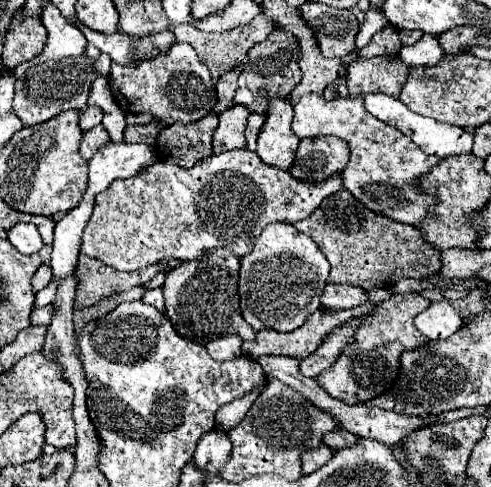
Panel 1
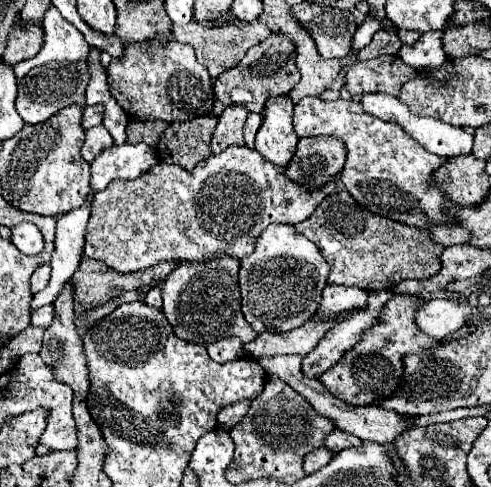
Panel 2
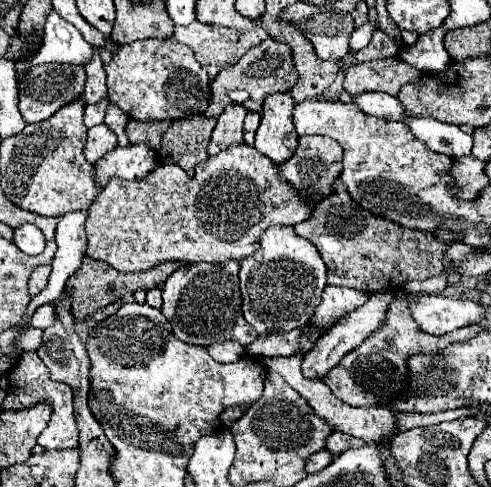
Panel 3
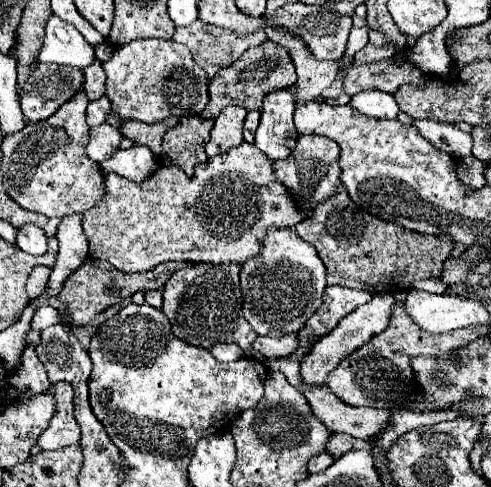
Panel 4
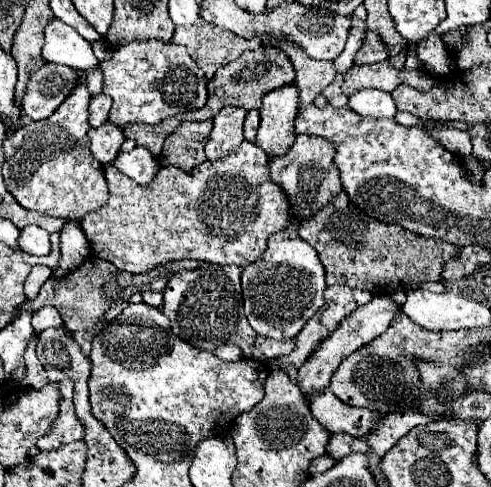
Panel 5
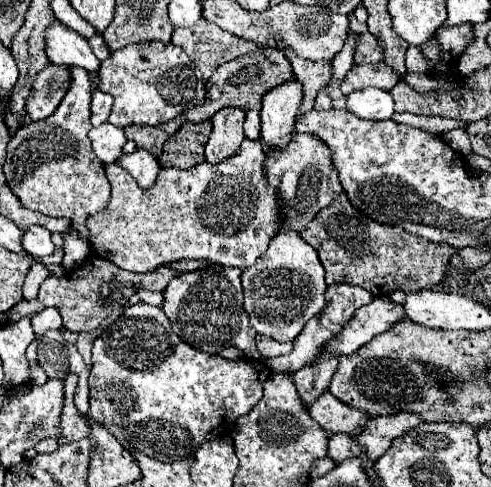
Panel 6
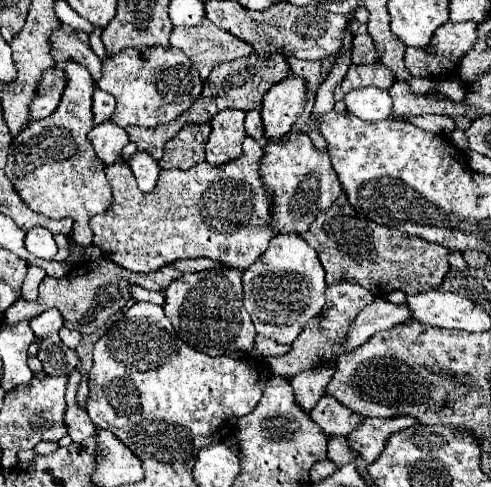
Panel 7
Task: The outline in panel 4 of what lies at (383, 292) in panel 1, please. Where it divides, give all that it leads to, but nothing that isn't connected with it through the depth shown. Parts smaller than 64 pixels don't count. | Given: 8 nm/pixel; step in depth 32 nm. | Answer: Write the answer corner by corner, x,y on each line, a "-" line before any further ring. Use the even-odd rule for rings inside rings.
388,292
374,294
370,302
366,302
364,306
360,306
354,312
350,312
348,316
344,316
332,332
328,332
320,340
316,340
314,346
310,348
310,352
302,360
302,378
304,378
304,382
306,384
324,384
330,370
334,370
340,360
344,360
348,354
352,354
356,348
360,348
364,342
368,342
372,336
380,334
386,328
390,312
392,312
392,304
394,304
392,294
388,294

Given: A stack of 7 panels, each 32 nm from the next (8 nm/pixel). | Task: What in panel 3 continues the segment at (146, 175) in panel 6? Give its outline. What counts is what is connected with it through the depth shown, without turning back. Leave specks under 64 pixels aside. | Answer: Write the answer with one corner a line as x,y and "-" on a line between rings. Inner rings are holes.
130,144
126,148
116,146
112,152
104,154
100,162
94,162
96,186
104,188
112,176
140,180
156,166
158,166
158,156
147,145

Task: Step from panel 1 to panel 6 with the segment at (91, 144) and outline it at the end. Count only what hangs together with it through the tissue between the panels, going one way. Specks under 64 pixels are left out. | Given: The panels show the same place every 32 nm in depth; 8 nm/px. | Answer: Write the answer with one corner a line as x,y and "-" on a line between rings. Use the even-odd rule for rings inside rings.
110,122
100,124
98,128
90,128
88,138
92,142
92,152
104,164
112,164
120,158
122,146
126,144
126,136
122,128
116,128

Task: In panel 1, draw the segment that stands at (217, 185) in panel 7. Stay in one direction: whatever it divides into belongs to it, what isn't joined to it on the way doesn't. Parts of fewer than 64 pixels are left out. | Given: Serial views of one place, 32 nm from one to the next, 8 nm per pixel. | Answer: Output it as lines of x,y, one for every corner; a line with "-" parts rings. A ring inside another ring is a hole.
248,148
208,156
190,170
158,160
132,178
114,180
96,196
80,252
124,272
172,258
198,260
202,250
216,248
230,248
242,258
266,224
294,224
308,218
324,196
338,192
340,186
340,172
320,184
302,182
290,172
264,164

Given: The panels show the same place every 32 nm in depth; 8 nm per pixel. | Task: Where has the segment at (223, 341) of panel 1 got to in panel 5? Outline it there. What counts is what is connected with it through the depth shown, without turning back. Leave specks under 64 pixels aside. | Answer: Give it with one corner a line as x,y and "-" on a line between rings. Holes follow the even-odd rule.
222,344
220,348
214,350
214,356
220,358
220,360
224,360
224,362
236,362
236,360
242,358
242,352
240,352
240,348
236,348
232,344
230,346
228,344

